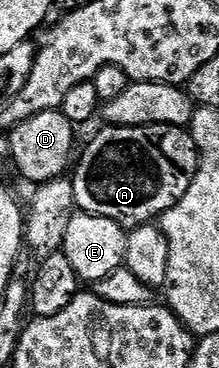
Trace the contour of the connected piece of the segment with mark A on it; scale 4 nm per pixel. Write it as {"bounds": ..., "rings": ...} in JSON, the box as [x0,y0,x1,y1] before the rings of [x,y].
{"bounds":[70,125,200,228],"rings":[[[105,125],[103,129],[93,136],[92,143],[85,148],[81,158],[79,155],[75,163],[70,181],[77,207],[86,214],[106,216],[106,220],[114,220],[125,228],[156,222],[160,215],[165,214],[174,204],[178,204],[182,196],[186,196],[200,167],[200,154],[196,150],[191,133],[178,126]]]}

